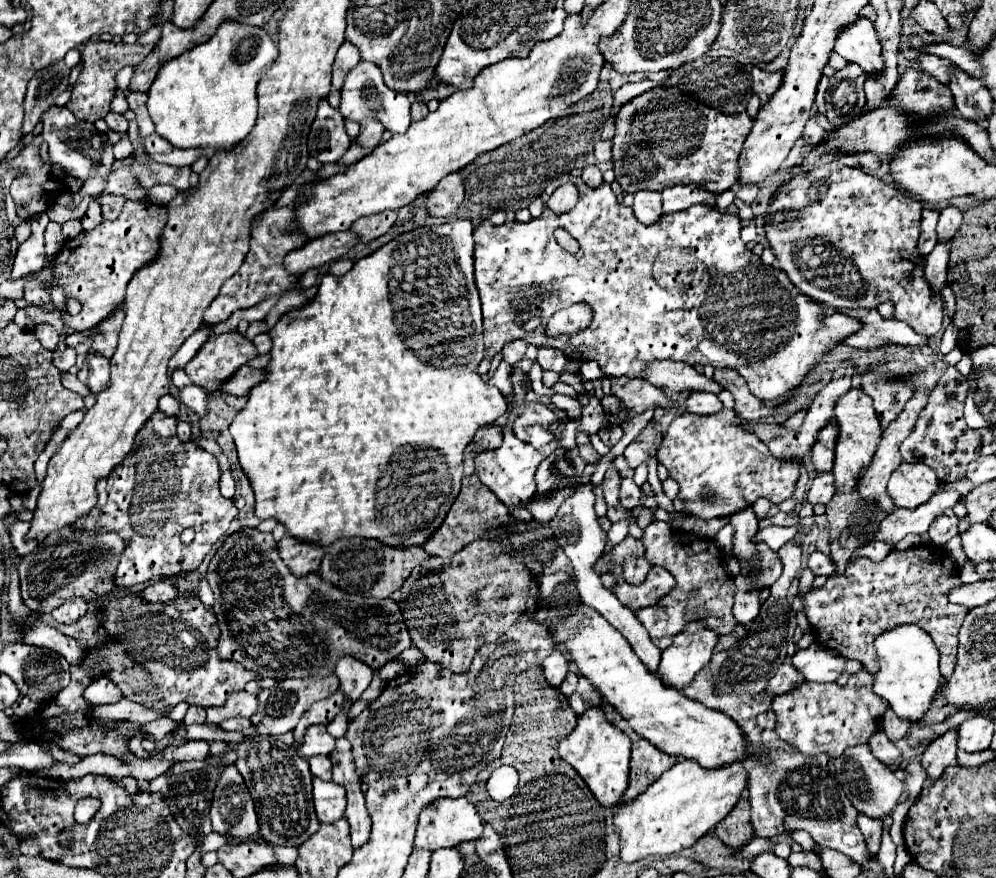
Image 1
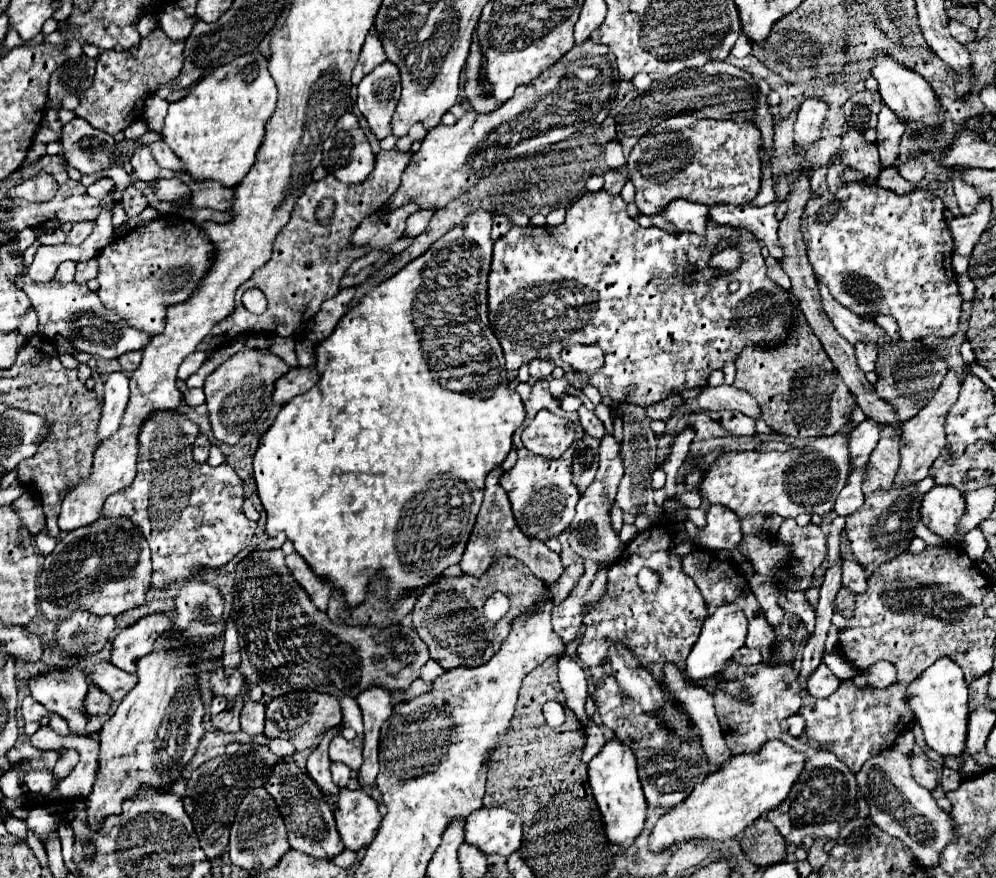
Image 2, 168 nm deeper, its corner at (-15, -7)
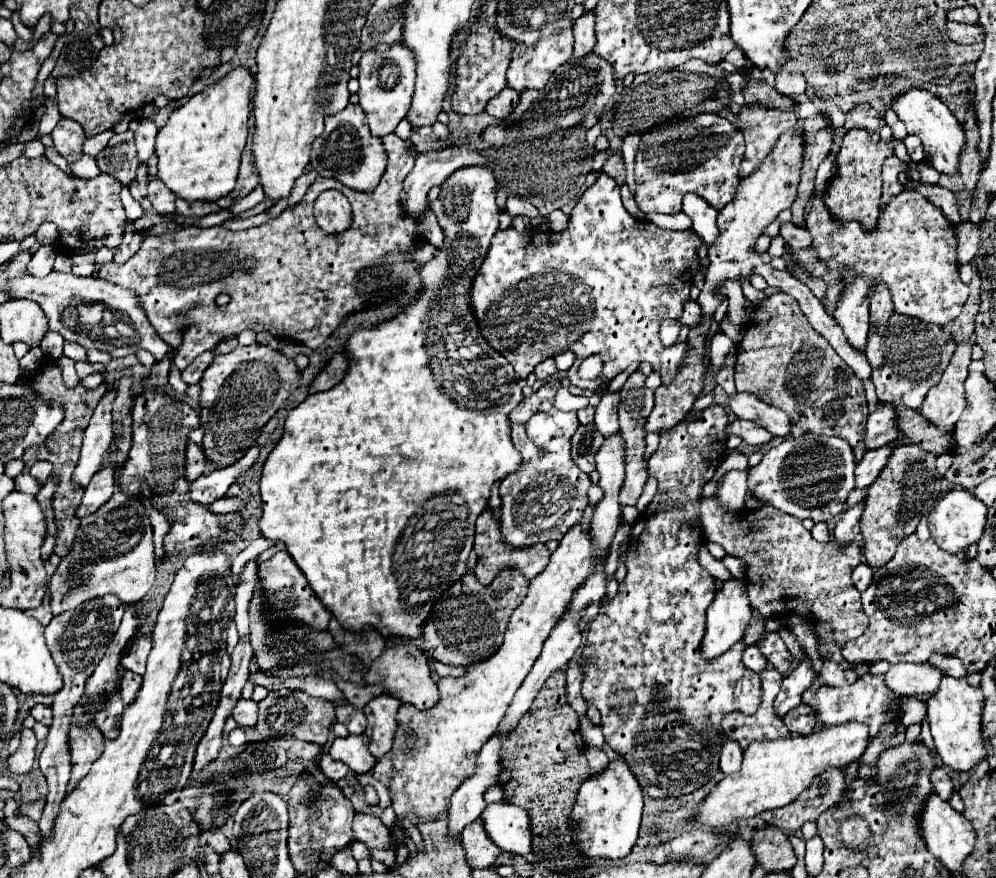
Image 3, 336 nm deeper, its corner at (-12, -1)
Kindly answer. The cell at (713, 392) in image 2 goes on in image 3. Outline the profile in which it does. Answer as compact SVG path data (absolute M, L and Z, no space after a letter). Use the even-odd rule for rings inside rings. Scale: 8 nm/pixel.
M738 392L736 396L730 396L730 404L728 408L744 420L752 420L758 426L766 428L768 432L772 432L774 436L786 438L792 432L792 418L788 414L784 414L780 408L768 406L764 404L760 398L752 396L752 394L744 394Z

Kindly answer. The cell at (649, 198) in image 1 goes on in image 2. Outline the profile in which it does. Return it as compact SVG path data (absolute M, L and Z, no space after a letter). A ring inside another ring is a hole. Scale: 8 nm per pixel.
M673 200L661 212L661 216L677 228L677 232L705 232L707 222L707 206L705 204L691 204L689 200Z

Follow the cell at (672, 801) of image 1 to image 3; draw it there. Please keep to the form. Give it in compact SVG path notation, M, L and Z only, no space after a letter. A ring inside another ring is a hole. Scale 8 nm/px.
M846 722L840 726L824 726L812 734L792 734L786 738L752 742L744 752L742 770L738 774L724 776L716 788L698 804L696 822L712 828L728 826L740 818L754 818L766 810L782 808L794 802L818 774L826 768L844 770L852 762L858 762L870 742L868 726L860 722Z

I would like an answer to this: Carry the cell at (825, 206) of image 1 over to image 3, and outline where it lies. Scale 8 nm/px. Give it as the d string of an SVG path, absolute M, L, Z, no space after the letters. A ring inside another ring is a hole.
M904 190L900 196L892 198L870 234L866 234L858 222L836 222L824 204L812 206L806 230L814 236L812 246L818 250L826 268L846 278L846 290L836 306L834 318L854 350L864 352L868 342L868 304L876 280L888 282L896 312L940 326L952 322L968 300L970 288L958 276L956 230L944 218L942 210L916 190Z

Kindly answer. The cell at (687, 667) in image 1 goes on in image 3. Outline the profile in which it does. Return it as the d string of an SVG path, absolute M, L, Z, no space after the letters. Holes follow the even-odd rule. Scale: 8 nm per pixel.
M732 578L728 582L724 582L722 588L716 592L714 602L708 608L706 618L708 620L706 620L706 636L704 636L704 642L702 642L702 656L706 660L712 660L712 658L718 658L720 654L724 654L726 650L730 650L732 644L740 642L742 636L744 636L744 630L746 630L746 626L752 618L752 606L750 606L750 600L748 600L746 584L738 578Z

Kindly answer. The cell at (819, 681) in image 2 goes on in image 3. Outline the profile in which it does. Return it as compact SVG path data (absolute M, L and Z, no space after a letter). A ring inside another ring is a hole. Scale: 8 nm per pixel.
M824 662L818 676L824 678L830 686L850 686L852 682L856 682L856 678L860 678L852 668L842 668L836 662Z

